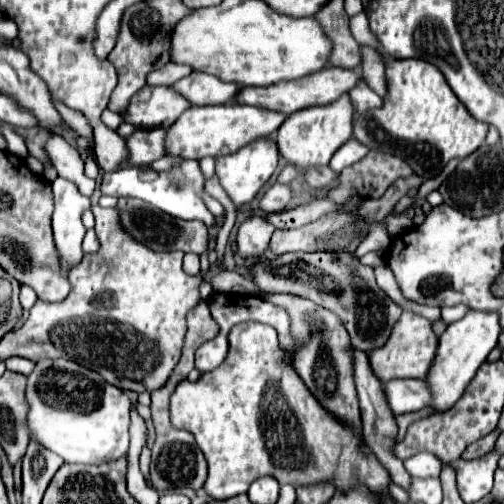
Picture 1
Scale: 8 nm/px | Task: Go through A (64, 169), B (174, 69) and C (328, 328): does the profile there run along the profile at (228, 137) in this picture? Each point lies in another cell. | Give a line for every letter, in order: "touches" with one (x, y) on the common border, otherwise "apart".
A: apart
B: apart
C: apart

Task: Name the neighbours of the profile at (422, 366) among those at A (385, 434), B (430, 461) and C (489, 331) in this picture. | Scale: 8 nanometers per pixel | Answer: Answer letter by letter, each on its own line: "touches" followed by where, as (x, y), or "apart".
A: touches (374, 371)
B: apart
C: touches (434, 358)

